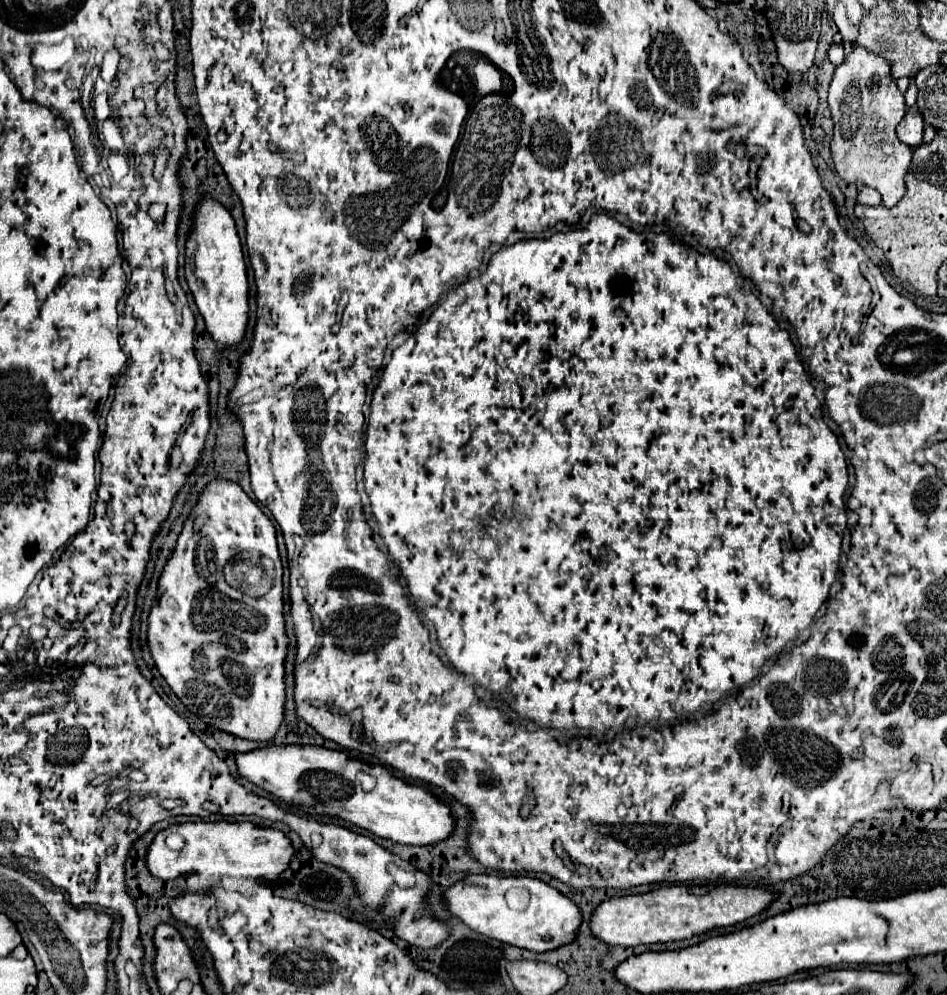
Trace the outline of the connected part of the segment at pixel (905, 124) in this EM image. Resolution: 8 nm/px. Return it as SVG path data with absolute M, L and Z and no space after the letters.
M909 109L905 113L903 121L897 125L897 137L909 147L915 147L923 141L923 117L917 109Z

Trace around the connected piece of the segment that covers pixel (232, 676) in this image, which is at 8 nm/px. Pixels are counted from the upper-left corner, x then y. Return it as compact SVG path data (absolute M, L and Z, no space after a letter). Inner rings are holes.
M213 481L213 483L209 483L207 489L201 495L197 507L193 509L193 517L187 519L187 523L183 527L183 533L179 535L177 549L171 555L171 559L167 561L165 571L163 571L161 581L159 581L159 607L153 607L151 615L149 615L149 637L147 637L147 641L149 641L149 647L151 647L151 655L153 655L155 663L157 663L159 673L165 677L165 681L175 691L175 695L181 699L181 703L185 703L197 715L201 713L201 719L207 721L207 725L211 725L215 729L221 729L225 733L231 733L235 737L243 737L243 739L251 739L251 741L271 741L275 737L275 733L279 731L279 727L283 723L283 717L285 717L285 657L287 657L287 649L289 649L289 639L287 639L287 633L285 633L285 617L283 617L283 565L281 565L281 557L279 557L279 549L277 549L275 527L267 519L267 515L257 507L257 503L251 501L249 495L243 493L243 489L239 485L235 485L235 483L231 483L231 481ZM247 549L259 551L263 557L269 557L273 561L273 565L275 565L273 587L261 597L251 597L251 595L231 587L225 581L225 573L223 573L225 565L237 553L247 551Z

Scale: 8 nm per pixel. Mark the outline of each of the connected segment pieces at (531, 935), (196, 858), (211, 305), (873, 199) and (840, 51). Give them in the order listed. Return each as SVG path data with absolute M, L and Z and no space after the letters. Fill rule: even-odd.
M469 875L445 891L445 901L449 911L473 931L535 953L545 953L573 943L583 921L581 909L571 899L529 875ZM513 887L527 891L527 903L521 907L509 907L505 901L505 893Z
M225 821L181 823L181 825L171 825L165 831L157 833L157 837L153 839L147 851L147 865L153 877L157 879L163 879L163 881L177 879L177 877L184 879L188 885L191 885L189 892L207 895L213 889L225 889L225 891L237 891L245 897L251 897L251 895L258 895L261 886L267 887L267 885L261 884L260 879L230 877L273 879L289 867L293 857L295 857L295 849L289 837L277 829L257 827L253 823L225 823ZM169 833L181 833L185 837L185 847L181 851L171 851L165 845L165 837ZM202 884L208 884L209 891L204 892Z
M203 199L199 203L195 227L187 239L185 251L185 277L211 339L223 349L239 345L245 339L249 321L249 283L235 221L223 205L213 199Z
M861 187L857 201L863 203L863 205L879 205L879 203L881 203L881 197L879 197L879 193L877 193L875 189L871 189L871 187Z
M842 42L832 45L828 51L828 58L835 67L843 62L844 56L844 45Z

